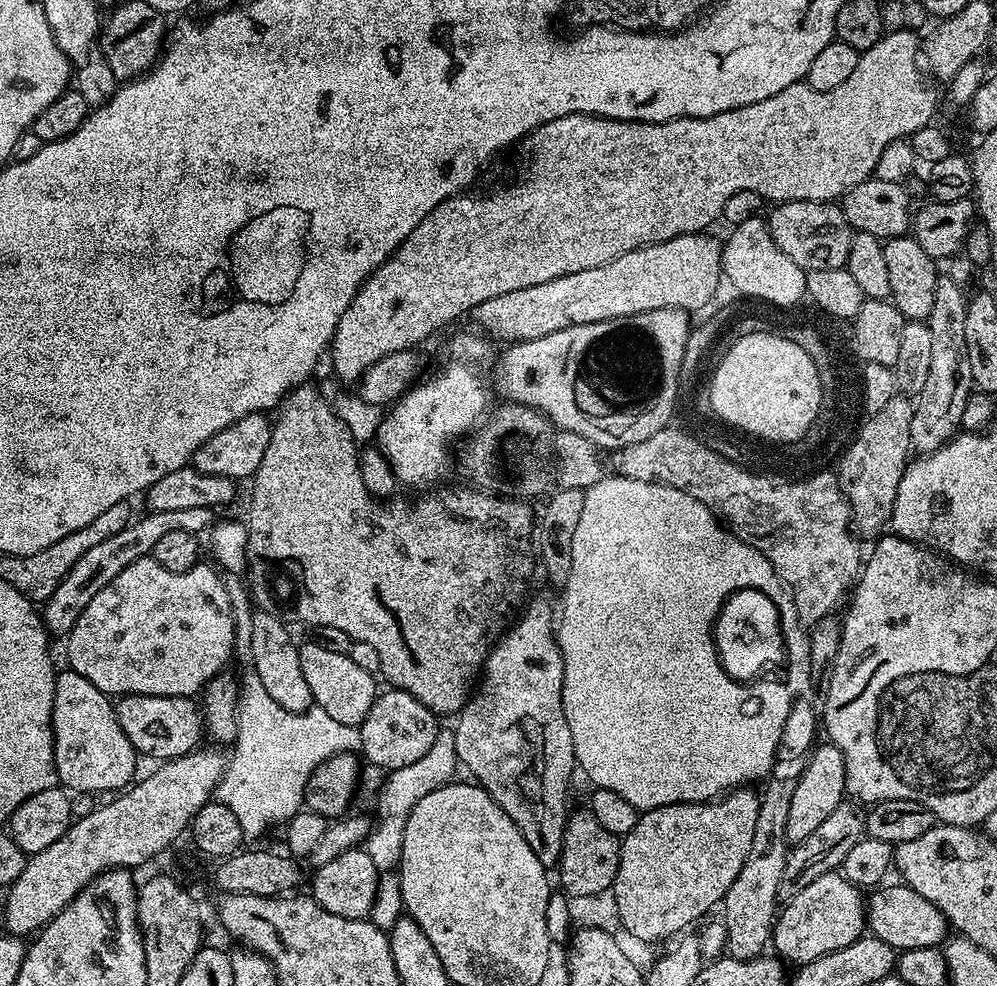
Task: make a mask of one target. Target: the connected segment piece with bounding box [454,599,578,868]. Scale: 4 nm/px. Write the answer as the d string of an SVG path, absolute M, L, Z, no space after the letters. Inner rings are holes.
M534 600L526 608L529 616L521 615L489 651L482 669L482 683L471 693L468 703L455 717L454 731L457 758L464 768L468 767L472 775L469 777L486 789L502 810L511 816L529 843L530 850L533 850L545 868L552 868L559 863L564 845L568 786L572 780L572 771L575 773L578 765L574 754L574 738L570 738L570 726L566 722L564 659L560 653L554 616L551 616L552 608L544 600Z

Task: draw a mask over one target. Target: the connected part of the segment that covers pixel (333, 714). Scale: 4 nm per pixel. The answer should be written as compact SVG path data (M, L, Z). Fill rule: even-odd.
M314 642L301 643L300 661L302 674L306 674L306 682L310 685L312 703L317 708L326 710L334 722L359 725L370 714L370 706L374 706L378 695L377 677L373 673L362 670L349 654L334 654L334 650L322 650Z

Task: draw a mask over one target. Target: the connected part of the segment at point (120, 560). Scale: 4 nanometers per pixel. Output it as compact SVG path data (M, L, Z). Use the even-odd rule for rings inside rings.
M210 508L149 511L147 515L141 520L140 517L133 519L132 523L126 526L126 530L118 530L118 534L113 534L110 538L106 538L106 542L101 542L98 546L92 547L87 554L82 554L82 558L74 562L70 574L66 574L66 578L58 582L58 590L54 590L54 594L50 594L50 598L43 601L42 619L45 628L53 637L67 637L74 622L78 622L78 614L86 610L90 598L94 598L94 594L98 594L102 586L114 582L114 578L118 578L118 574L126 566L130 566L130 562L138 562L138 558L151 556L154 546L166 533L186 530L200 534L211 528L214 523L214 512Z

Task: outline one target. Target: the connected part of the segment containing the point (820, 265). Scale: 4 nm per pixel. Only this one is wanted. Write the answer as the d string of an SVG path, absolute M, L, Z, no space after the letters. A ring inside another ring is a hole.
M786 200L775 205L772 213L767 213L768 229L782 254L786 258L794 258L794 262L805 273L814 270L834 270L847 265L850 254L850 242L854 235L854 229L849 226L844 217L843 210L835 203L822 200Z

